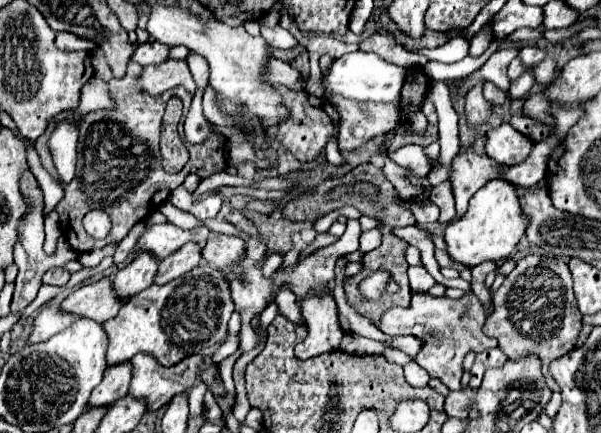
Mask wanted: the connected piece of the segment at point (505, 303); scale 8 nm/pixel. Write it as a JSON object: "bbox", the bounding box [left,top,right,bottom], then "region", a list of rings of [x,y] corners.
{"bbox":[484,255,582,391],"region":[[[528,255],[516,263],[500,289],[492,293],[492,301],[494,313],[484,323],[484,333],[498,341],[498,347],[508,359],[522,359],[528,355],[540,357],[546,385],[552,391],[558,391],[556,381],[546,371],[548,363],[574,349],[574,341],[582,327],[582,313],[576,307],[568,265],[558,257]]]}

